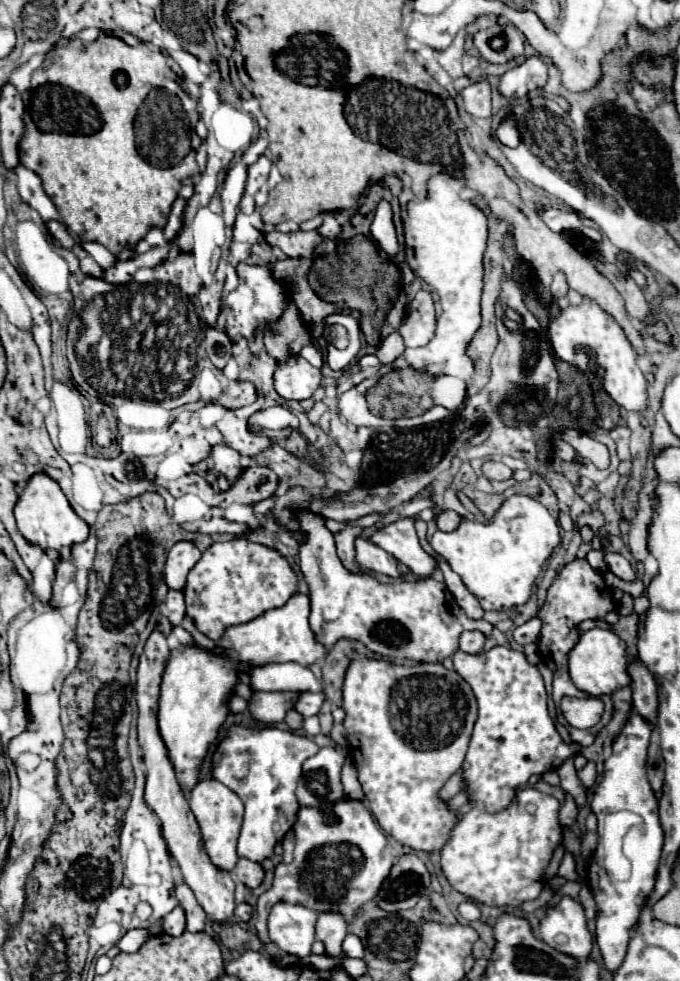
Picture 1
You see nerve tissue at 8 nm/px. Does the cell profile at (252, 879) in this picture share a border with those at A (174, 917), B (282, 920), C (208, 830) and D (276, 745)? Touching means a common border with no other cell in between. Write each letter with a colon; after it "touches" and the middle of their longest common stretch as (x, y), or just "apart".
A: apart
B: apart
C: touches (235, 864)
D: touches (249, 859)

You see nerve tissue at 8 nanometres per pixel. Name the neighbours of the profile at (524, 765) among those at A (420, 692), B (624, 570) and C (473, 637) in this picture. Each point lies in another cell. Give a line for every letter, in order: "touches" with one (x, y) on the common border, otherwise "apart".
A: touches (476, 713)
B: apart
C: touches (469, 653)

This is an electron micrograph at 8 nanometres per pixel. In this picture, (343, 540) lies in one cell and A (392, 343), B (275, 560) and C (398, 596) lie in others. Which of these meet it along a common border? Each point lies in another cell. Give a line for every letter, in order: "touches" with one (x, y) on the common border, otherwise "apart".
A: apart
B: apart
C: touches (340, 559)

